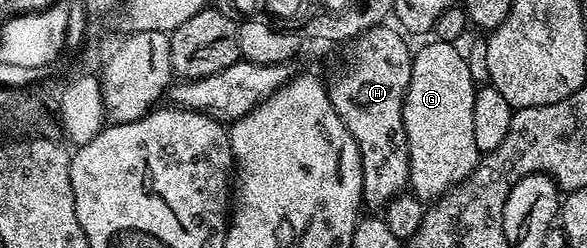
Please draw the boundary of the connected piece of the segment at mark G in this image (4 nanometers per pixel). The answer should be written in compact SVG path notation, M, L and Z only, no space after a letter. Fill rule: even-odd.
M437 39L431 40L431 45L426 45L422 50L413 54L414 62L412 63L412 79L408 83L408 91L406 98L402 104L402 122L404 123L404 131L408 135L408 159L410 160L410 184L409 188L412 190L413 196L417 197L423 203L437 202L449 189L460 184L466 178L474 174L474 169L477 167L480 160L480 154L476 147L476 135L472 132L472 103L474 102L474 90L476 88L472 79L472 74L469 71L469 63L467 61L467 54L461 49L458 50L457 44L440 41Z

